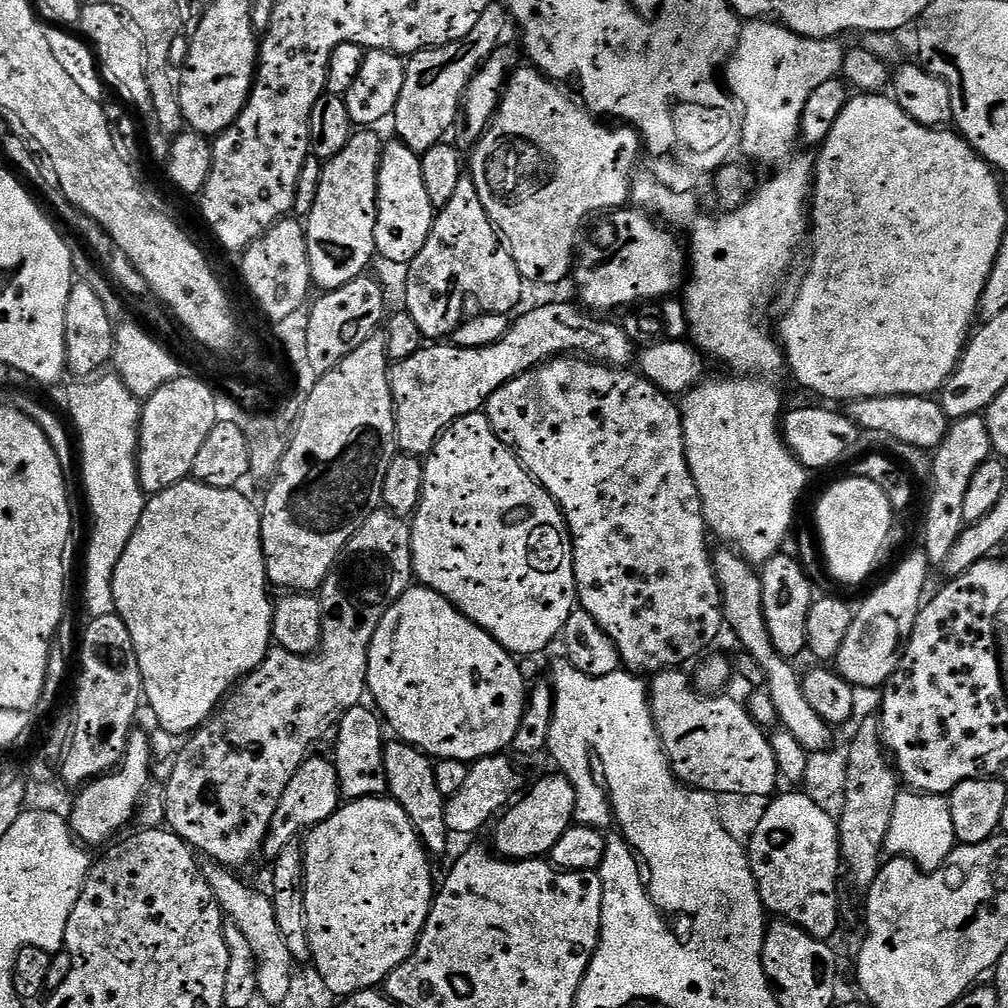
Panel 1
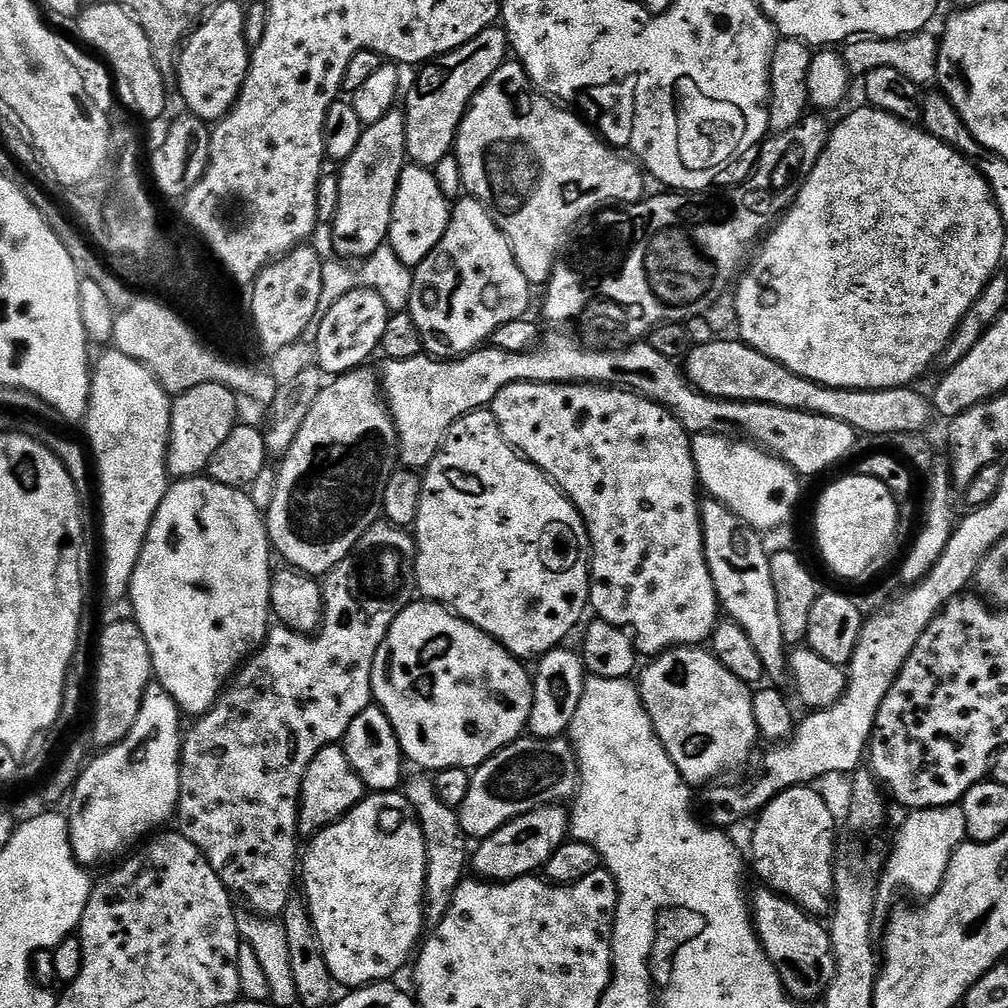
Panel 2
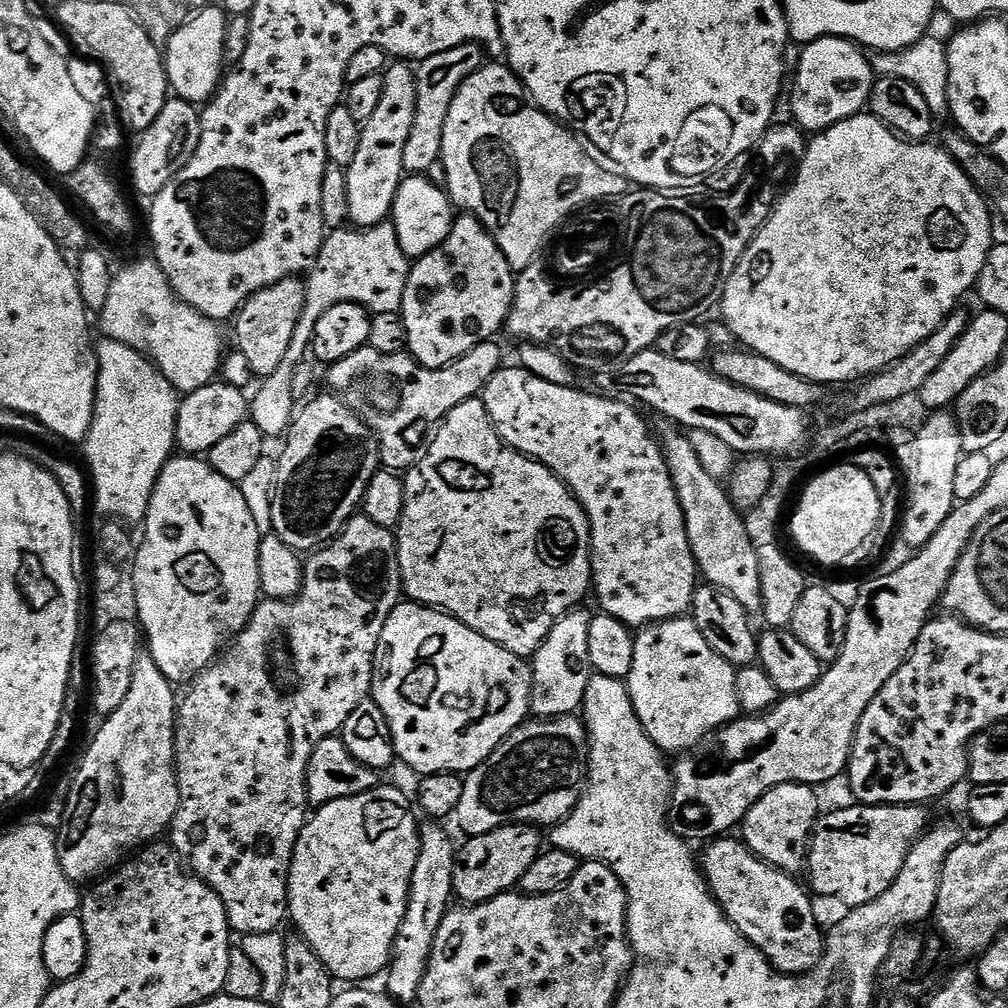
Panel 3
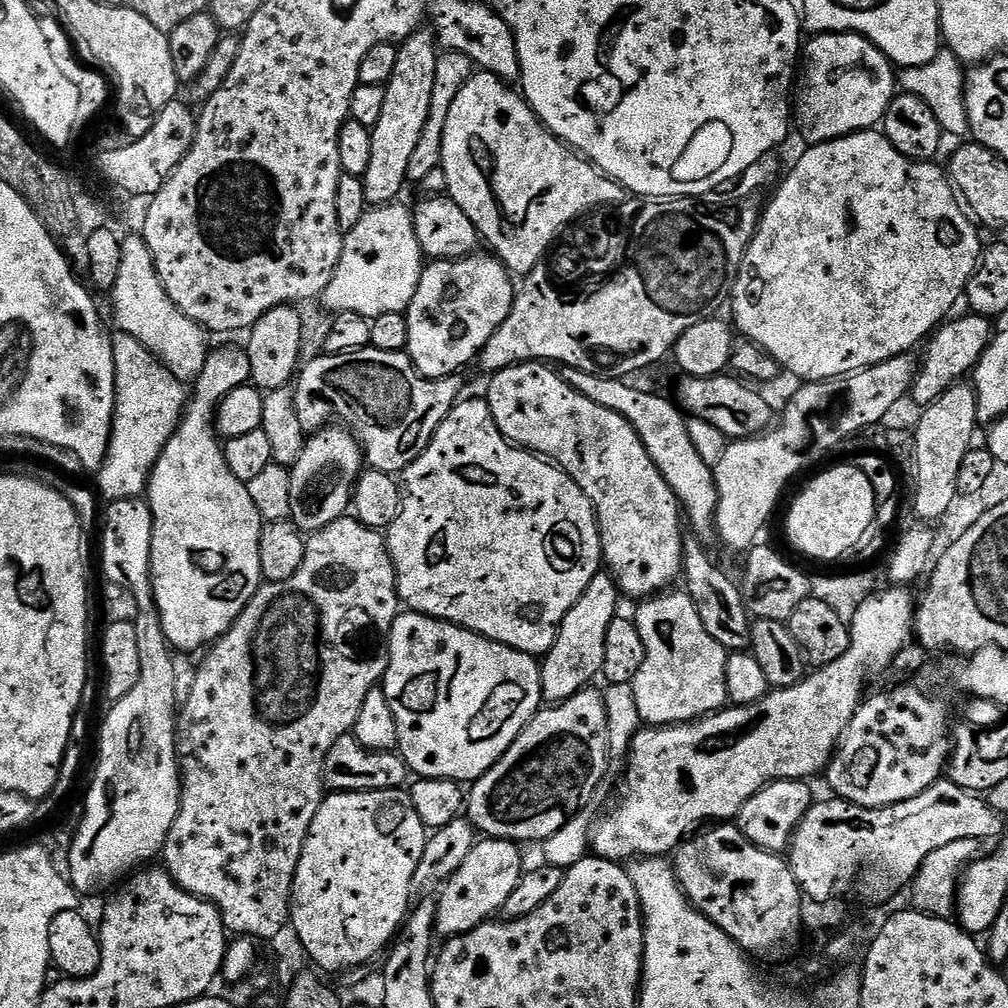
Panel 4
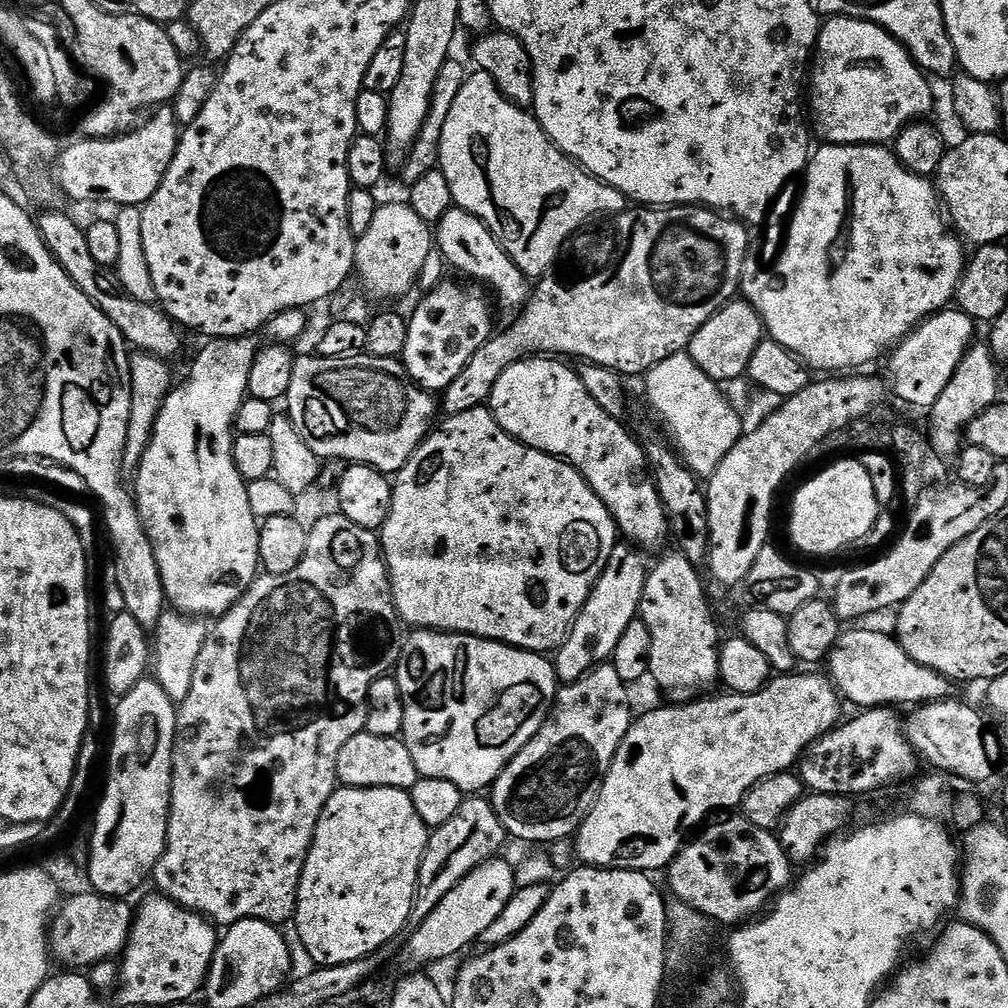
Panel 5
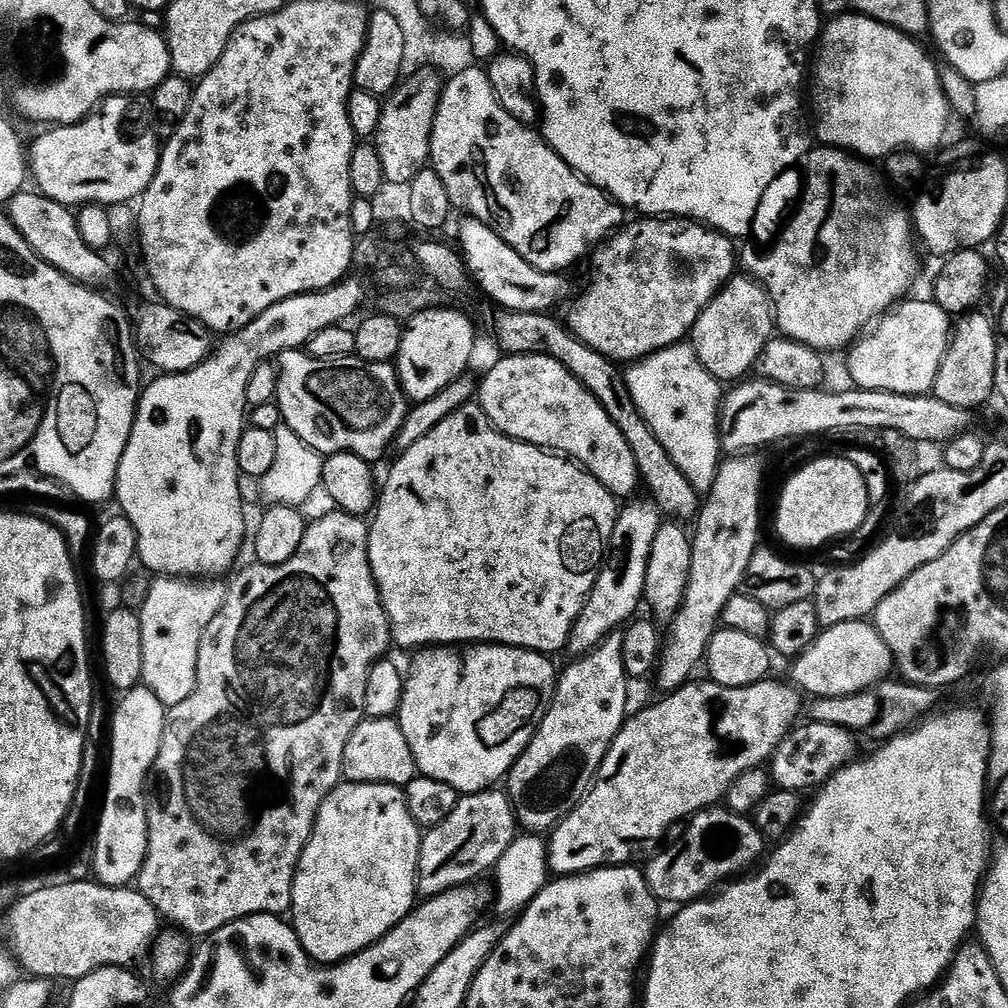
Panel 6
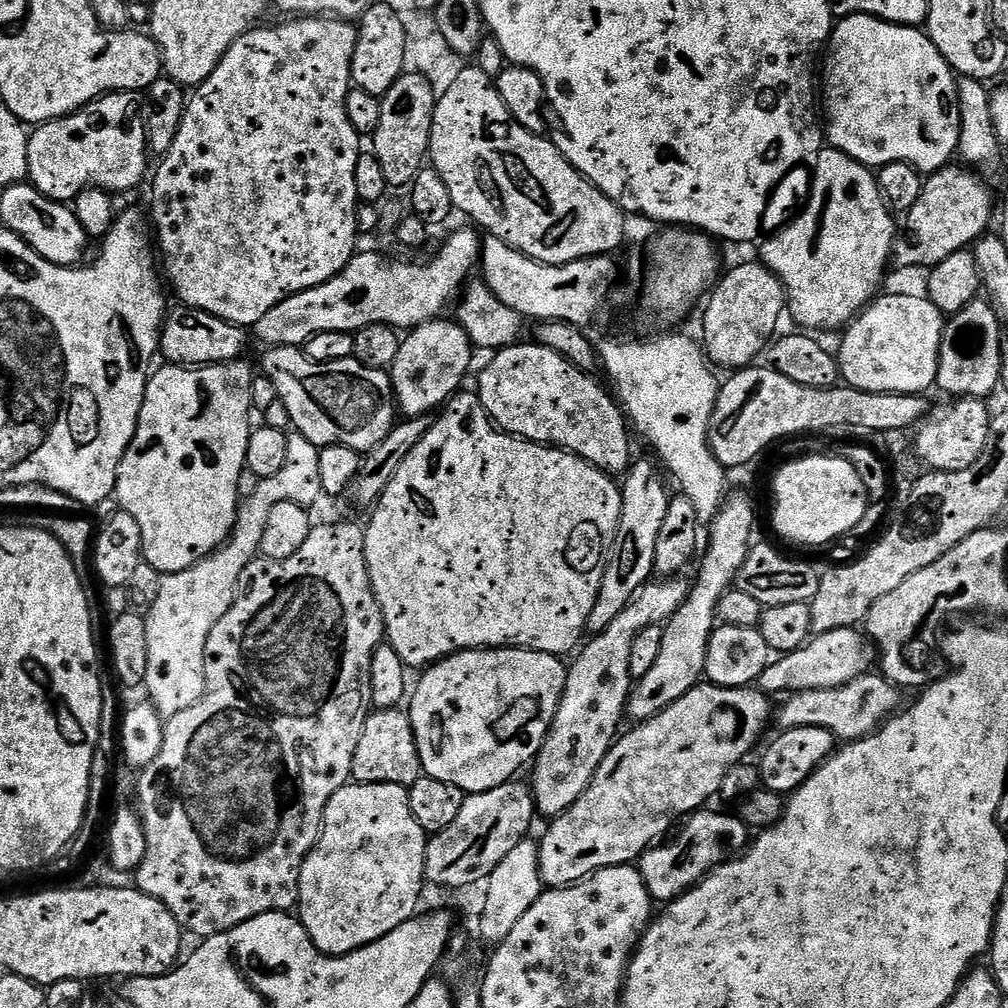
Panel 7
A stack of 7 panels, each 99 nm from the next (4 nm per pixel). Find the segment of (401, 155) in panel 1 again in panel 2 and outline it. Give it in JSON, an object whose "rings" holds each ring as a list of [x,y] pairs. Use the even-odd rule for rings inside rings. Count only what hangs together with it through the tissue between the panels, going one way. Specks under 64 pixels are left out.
{"rings":[[[409,163],[398,178],[386,244],[402,263],[411,270],[415,269],[426,258],[426,254],[438,246],[442,234],[446,234],[449,215],[450,200],[442,194],[435,171]]]}

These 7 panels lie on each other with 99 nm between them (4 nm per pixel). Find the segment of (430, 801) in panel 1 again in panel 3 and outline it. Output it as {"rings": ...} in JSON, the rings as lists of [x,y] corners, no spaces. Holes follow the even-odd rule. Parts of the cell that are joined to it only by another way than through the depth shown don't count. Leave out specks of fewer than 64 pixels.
{"rings":[[[436,822],[421,823],[420,853],[418,854],[418,862],[414,866],[408,906],[402,926],[396,935],[391,961],[386,969],[386,977],[388,976],[387,995],[401,1005],[415,1005],[417,1003],[422,978],[426,974],[430,962],[434,938],[450,910],[450,905],[453,903],[451,900],[454,900],[457,867],[458,848],[452,845],[452,840],[448,837],[444,826]]]}

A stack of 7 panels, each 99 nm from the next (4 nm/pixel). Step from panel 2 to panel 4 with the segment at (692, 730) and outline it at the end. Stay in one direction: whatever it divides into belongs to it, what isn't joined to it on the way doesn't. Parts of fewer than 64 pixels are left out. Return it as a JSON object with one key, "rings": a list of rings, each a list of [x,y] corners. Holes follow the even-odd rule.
{"rings":[[[665,590],[645,599],[634,613],[636,629],[642,634],[644,661],[642,670],[632,679],[634,702],[638,706],[641,721],[648,726],[667,726],[686,724],[689,720],[699,720],[702,716],[711,716],[729,703],[727,690],[727,660],[730,652],[722,647],[707,633],[706,626],[699,618],[695,606],[684,590],[672,592]]]}

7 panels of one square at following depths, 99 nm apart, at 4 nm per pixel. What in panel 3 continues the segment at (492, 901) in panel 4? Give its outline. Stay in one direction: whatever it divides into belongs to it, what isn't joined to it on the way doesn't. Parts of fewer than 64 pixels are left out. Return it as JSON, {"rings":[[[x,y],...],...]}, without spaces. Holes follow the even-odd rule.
{"rings":[[[507,824],[505,828],[471,837],[458,860],[455,895],[459,899],[461,896],[464,899],[461,901],[471,906],[484,904],[503,892],[513,891],[519,885],[522,874],[530,870],[541,854],[540,832],[539,827],[530,824]]]}

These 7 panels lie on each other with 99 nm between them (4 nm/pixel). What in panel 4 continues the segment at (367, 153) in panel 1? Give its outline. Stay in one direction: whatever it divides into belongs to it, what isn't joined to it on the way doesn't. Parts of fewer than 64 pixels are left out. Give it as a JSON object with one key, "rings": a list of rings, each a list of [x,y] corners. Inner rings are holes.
{"rings":[[[422,26],[410,34],[396,50],[394,74],[390,74],[386,90],[386,103],[382,115],[372,127],[370,166],[362,177],[367,203],[372,206],[391,204],[409,183],[410,157],[418,147],[418,138],[430,118],[430,98],[434,94],[434,70],[438,55],[438,41],[431,27]]]}

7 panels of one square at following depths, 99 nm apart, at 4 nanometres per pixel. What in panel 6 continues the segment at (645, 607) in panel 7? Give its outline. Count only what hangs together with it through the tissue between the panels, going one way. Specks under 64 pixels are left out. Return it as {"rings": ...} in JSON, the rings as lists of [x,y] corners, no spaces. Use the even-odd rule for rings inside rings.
{"rings":[[[620,634],[607,636],[595,652],[573,659],[573,664],[559,673],[556,698],[540,731],[506,777],[506,793],[521,829],[532,834],[551,833],[592,791],[610,746],[630,716],[630,677],[622,662],[623,641]]]}

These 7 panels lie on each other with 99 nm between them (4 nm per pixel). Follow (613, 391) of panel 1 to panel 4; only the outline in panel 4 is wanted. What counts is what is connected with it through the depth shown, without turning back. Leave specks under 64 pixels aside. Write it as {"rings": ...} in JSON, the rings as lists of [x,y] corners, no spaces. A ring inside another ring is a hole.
{"rings":[[[521,362],[513,368],[502,369],[489,380],[492,381],[488,384],[486,399],[498,430],[517,448],[557,465],[590,498],[600,527],[602,564],[621,593],[640,602],[665,591],[671,585],[668,583],[681,575],[684,564],[682,509],[666,478],[662,478],[658,466],[646,454],[646,446],[642,446],[634,426],[622,414],[590,402],[590,398],[571,388],[555,367],[544,362]]]}

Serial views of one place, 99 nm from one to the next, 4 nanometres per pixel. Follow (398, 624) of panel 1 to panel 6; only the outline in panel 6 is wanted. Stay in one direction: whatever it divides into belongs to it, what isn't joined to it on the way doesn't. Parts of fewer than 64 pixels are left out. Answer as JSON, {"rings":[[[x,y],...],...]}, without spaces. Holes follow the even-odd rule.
{"rings":[[[473,642],[467,646],[425,646],[415,653],[412,665],[406,668],[404,682],[404,697],[400,703],[398,723],[402,734],[406,734],[406,742],[410,742],[410,750],[416,759],[416,766],[421,776],[438,778],[438,782],[446,782],[454,786],[454,790],[461,794],[473,792],[487,792],[493,786],[505,779],[516,764],[516,759],[526,750],[526,746],[540,731],[542,722],[550,710],[552,701],[556,698],[558,683],[558,668],[551,664],[549,657],[543,652],[532,652],[528,648],[510,648],[506,644],[486,644]]]}

